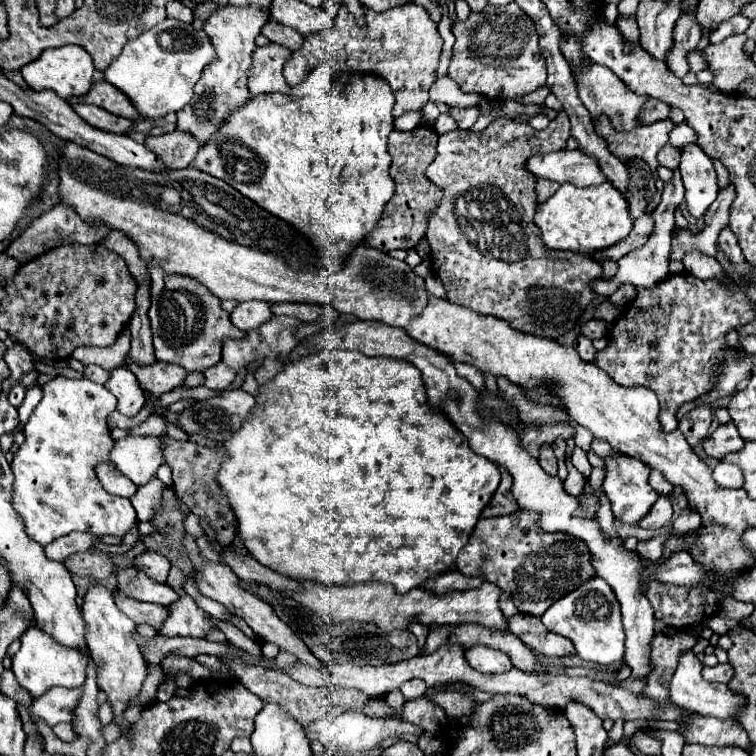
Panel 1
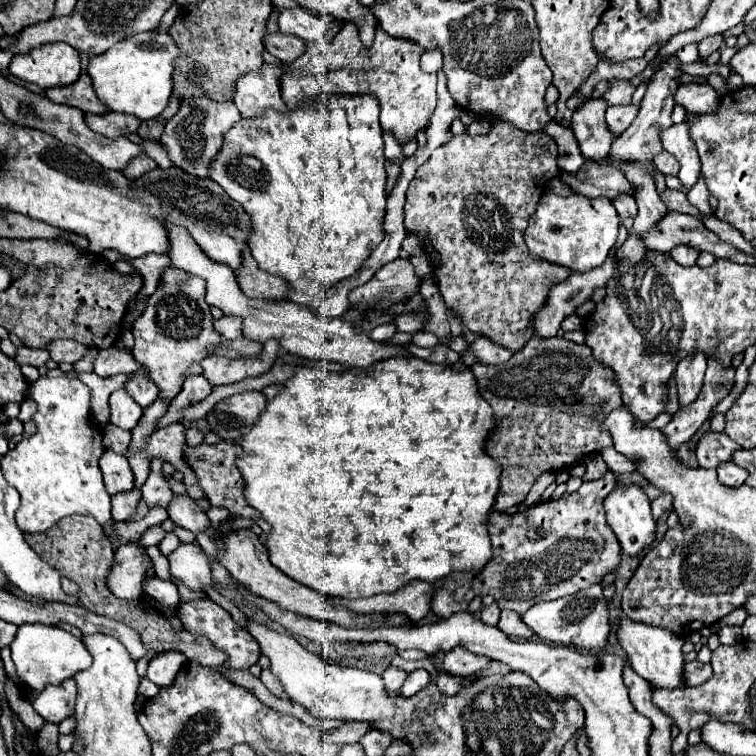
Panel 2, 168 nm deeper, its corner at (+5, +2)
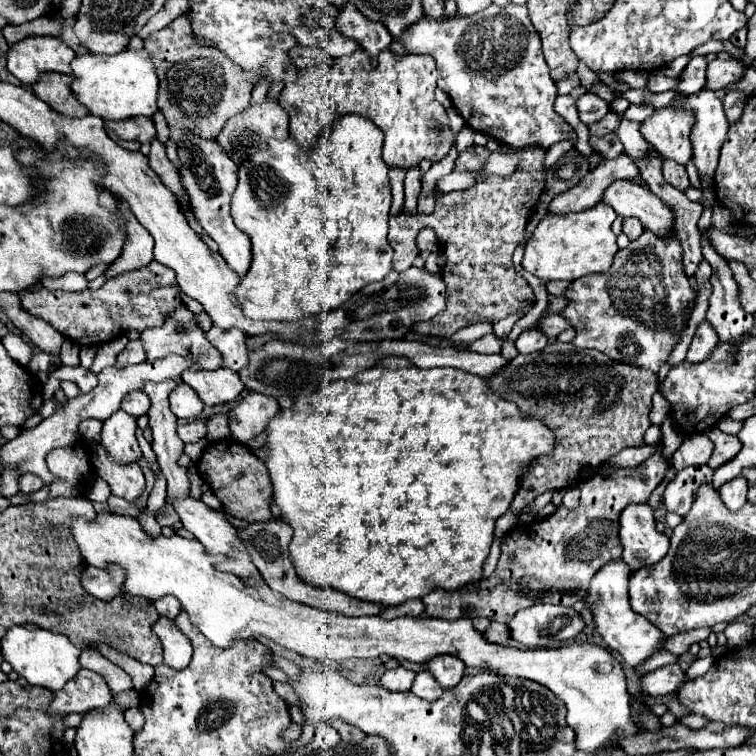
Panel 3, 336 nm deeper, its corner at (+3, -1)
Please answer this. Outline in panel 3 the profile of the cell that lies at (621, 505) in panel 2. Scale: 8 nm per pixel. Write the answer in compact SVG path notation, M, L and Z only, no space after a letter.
M647 504L627 506L619 524L623 560L631 566L631 570L639 570L663 560L669 550L669 538L655 530L653 510Z

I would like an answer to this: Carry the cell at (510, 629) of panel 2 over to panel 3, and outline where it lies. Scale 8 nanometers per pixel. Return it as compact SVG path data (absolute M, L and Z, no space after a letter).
M491 622L489 628L483 632L483 638L487 642L493 642L493 644L499 644L499 646L505 646L509 640L511 640L511 634L507 630L505 624L499 624L499 622Z

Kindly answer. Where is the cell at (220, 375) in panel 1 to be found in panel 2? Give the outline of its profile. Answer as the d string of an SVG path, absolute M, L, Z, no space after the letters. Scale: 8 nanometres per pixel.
M189 375L189 379L185 379L183 389L179 391L179 395L173 399L169 411L165 413L165 417L161 417L155 425L156 429L159 427L167 427L171 423L175 423L179 419L181 409L199 403L201 399L205 399L209 393L213 391L213 385L203 377L203 375Z

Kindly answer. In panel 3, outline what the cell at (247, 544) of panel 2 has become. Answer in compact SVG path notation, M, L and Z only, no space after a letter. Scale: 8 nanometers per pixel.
M187 496L187 498L167 498L167 502L175 508L175 512L179 514L183 526L205 546L205 550L207 550L209 554L227 554L227 556L229 556L227 562L223 562L223 564L217 566L219 570L231 570L233 574L237 574L237 576L241 576L241 578L245 578L245 580L249 580L249 582L255 582L255 578L259 578L259 570L257 570L255 564L249 560L249 556L247 556L243 544L239 542L237 530L225 520L225 516L223 516L221 512L209 508L207 504L203 504L201 500L191 498L191 496Z

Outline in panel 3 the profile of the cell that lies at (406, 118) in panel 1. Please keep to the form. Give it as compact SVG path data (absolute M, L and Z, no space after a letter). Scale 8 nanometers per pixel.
M389 168L389 180L391 180L391 190L393 190L393 204L391 204L391 216L399 214L403 210L403 178L405 170L401 168Z

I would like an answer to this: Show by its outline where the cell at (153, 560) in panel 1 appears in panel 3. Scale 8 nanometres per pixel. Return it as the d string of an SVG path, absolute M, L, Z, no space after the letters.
M87 566L81 572L83 590L87 590L87 594L99 600L111 600L115 594L121 594L123 592L121 584L123 584L123 572L117 566L111 566L111 570L99 570Z

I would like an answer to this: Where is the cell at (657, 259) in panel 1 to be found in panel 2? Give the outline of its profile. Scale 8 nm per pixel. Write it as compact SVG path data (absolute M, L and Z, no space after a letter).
M609 257L601 267L595 267L593 271L585 271L581 275L571 275L563 283L553 285L549 291L547 305L535 317L535 335L537 337L557 335L561 321L569 313L575 313L575 309L581 303L589 301L595 289L607 287L617 267L619 267L619 259Z

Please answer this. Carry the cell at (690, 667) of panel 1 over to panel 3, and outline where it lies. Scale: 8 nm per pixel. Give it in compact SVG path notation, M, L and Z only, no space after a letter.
M623 560L607 562L607 566L603 566L603 570L599 570L599 574L595 574L595 578L589 582L585 606L591 610L595 630L601 634L605 644L609 648L617 650L623 656L625 664L637 666L639 662L647 660L651 654L661 650L665 636L659 632L659 628L655 628L651 622L647 622L647 618L643 618L641 614L635 614L631 610L629 590L627 590L629 576L631 576L631 568Z

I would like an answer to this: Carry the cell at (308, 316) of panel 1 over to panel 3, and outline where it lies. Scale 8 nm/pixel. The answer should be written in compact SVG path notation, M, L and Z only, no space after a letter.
M191 134L179 146L179 158L183 162L183 166L181 166L183 186L185 186L187 194L191 196L191 206L195 210L195 216L199 218L199 224L219 244L219 254L225 258L225 262L239 276L245 276L251 266L251 242L235 226L235 222L231 218L231 196L237 186L235 162L221 150L221 146L215 140L203 140L203 138L197 138L195 134Z

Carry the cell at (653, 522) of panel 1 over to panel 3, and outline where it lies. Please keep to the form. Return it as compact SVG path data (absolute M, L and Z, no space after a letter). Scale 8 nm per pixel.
M707 464L705 466L689 466L689 468L681 470L665 488L665 496L663 496L665 508L685 516L695 500L699 486L709 484L711 476L713 476L713 470Z

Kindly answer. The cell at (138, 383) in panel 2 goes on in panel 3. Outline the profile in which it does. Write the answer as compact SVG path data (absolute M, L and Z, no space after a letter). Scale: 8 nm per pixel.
M143 392L127 394L127 398L123 398L123 402L121 402L121 410L131 414L131 416L135 416L135 418L147 414L149 406L151 406L151 402L149 402L147 394L143 394Z

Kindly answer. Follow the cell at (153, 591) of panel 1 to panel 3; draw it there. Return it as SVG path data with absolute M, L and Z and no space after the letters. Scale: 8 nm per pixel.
M165 596L165 598L157 600L157 602L155 602L155 608L157 608L159 616L165 616L165 618L169 618L169 620L173 620L173 618L181 612L181 606L179 606L177 598L173 598L173 596Z

